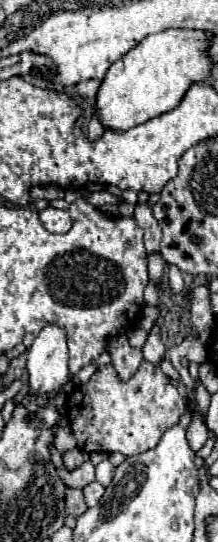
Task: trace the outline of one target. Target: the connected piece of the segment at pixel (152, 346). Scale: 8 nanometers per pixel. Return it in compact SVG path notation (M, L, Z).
M154 324L152 332L150 332L148 340L146 340L146 344L142 346L142 354L144 354L144 360L146 360L146 362L156 364L156 366L160 366L160 362L162 362L164 356L166 356L166 348L164 348L164 344L160 342L160 332L158 332L158 326L156 326L156 324Z

